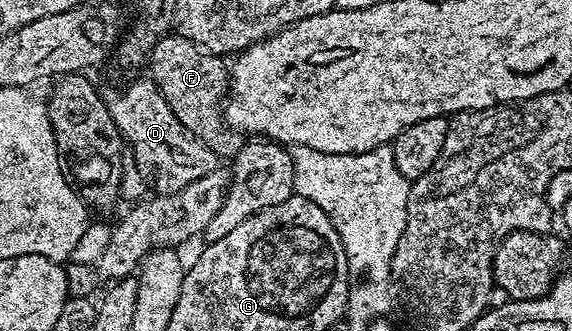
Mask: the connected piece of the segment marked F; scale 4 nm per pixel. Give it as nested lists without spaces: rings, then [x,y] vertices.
[[[168,33],[153,45],[150,67],[149,78],[155,82],[155,88],[163,94],[165,101],[169,101],[169,109],[173,109],[177,121],[181,121],[189,133],[198,135],[199,140],[220,157],[233,157],[241,150],[244,136],[227,126],[221,106],[229,91],[229,67],[224,56],[213,55],[178,33]]]

